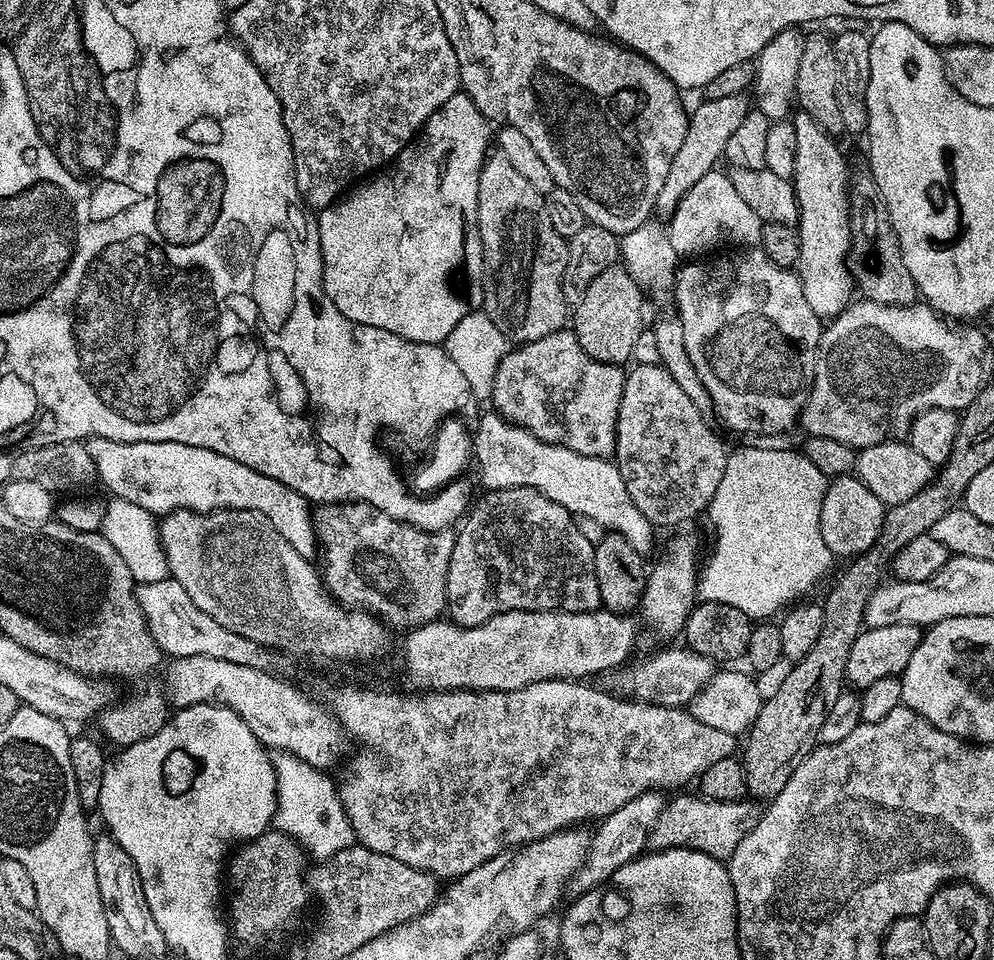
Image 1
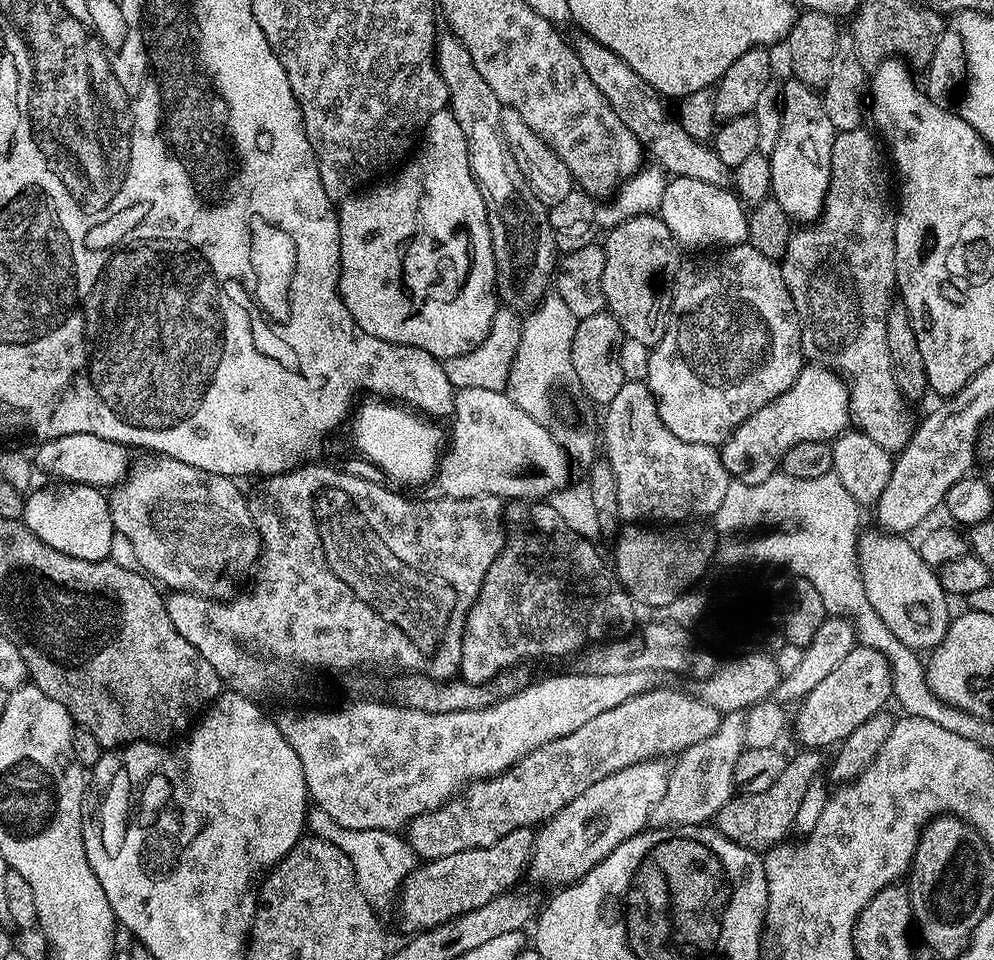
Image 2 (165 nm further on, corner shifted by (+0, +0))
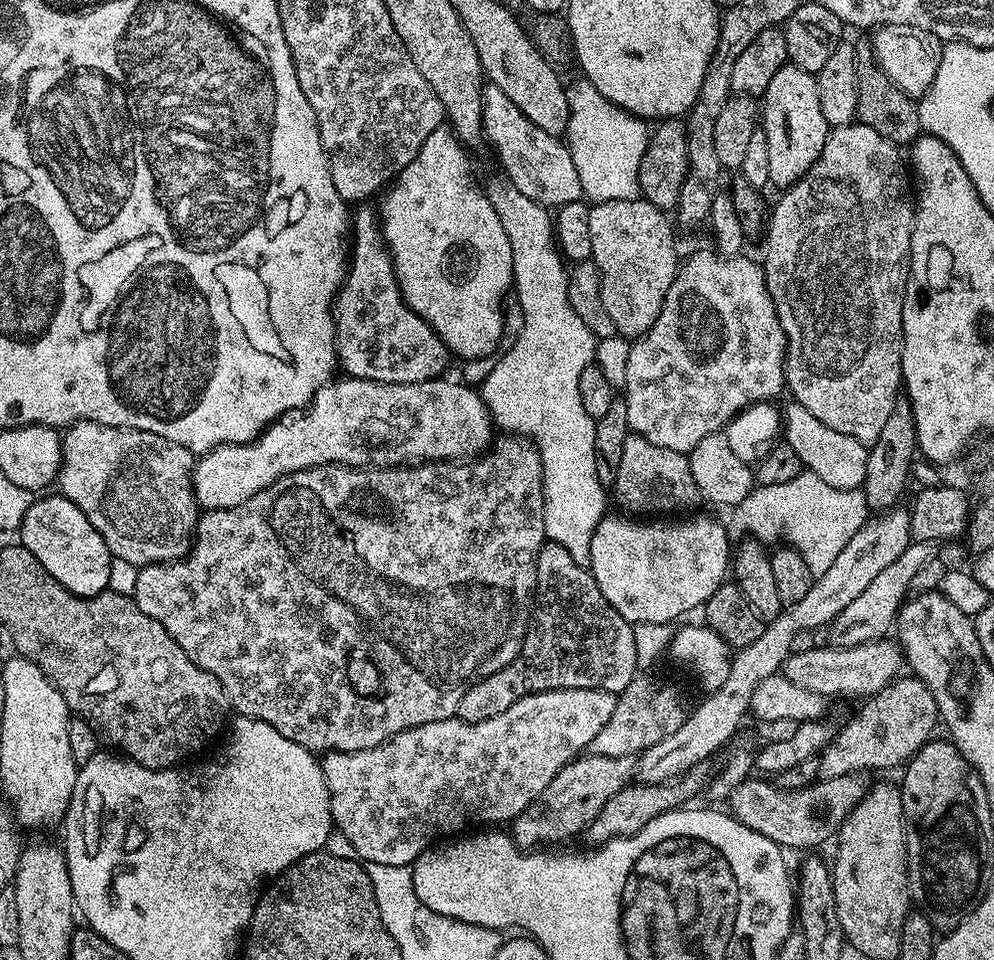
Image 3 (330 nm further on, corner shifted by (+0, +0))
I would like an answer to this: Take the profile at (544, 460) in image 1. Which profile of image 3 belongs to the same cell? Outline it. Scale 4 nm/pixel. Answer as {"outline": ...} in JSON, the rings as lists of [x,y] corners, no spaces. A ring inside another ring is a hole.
{"outline":[[[336,378],[322,385],[312,395],[312,402],[306,410],[269,424],[248,444],[223,444],[203,453],[195,461],[190,473],[192,495],[195,496],[197,505],[204,510],[233,508],[246,502],[246,498],[254,498],[254,494],[258,494],[278,478],[314,468],[318,464],[344,464],[348,468],[386,468],[437,460],[462,460],[479,457],[493,443],[492,417],[475,387],[467,388],[456,380],[448,380],[449,378],[423,380],[421,384],[343,379]]]}

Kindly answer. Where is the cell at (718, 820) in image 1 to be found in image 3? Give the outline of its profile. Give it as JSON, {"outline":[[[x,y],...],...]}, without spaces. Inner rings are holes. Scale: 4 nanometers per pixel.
{"outline":[[[911,674],[901,675],[861,704],[864,705],[849,718],[848,725],[841,732],[839,729],[820,753],[821,777],[841,776],[872,768],[899,769],[928,743],[935,733],[932,731],[936,724],[938,728],[940,711],[934,702],[934,694],[930,694],[927,686]]]}

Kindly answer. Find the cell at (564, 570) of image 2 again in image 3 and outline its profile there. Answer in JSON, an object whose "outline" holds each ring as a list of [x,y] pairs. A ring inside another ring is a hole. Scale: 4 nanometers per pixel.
{"outline":[[[545,543],[536,559],[536,590],[534,608],[536,613],[530,616],[530,627],[525,631],[520,645],[519,657],[502,670],[484,680],[477,680],[462,694],[458,702],[456,716],[468,724],[486,722],[486,718],[494,718],[494,714],[502,714],[502,710],[510,710],[518,698],[526,698],[530,694],[538,694],[546,690],[602,690],[603,692],[622,693],[637,676],[636,655],[634,654],[634,630],[614,606],[606,602],[602,590],[598,590],[598,582],[592,577],[588,568],[578,566],[570,554],[556,543]]]}

